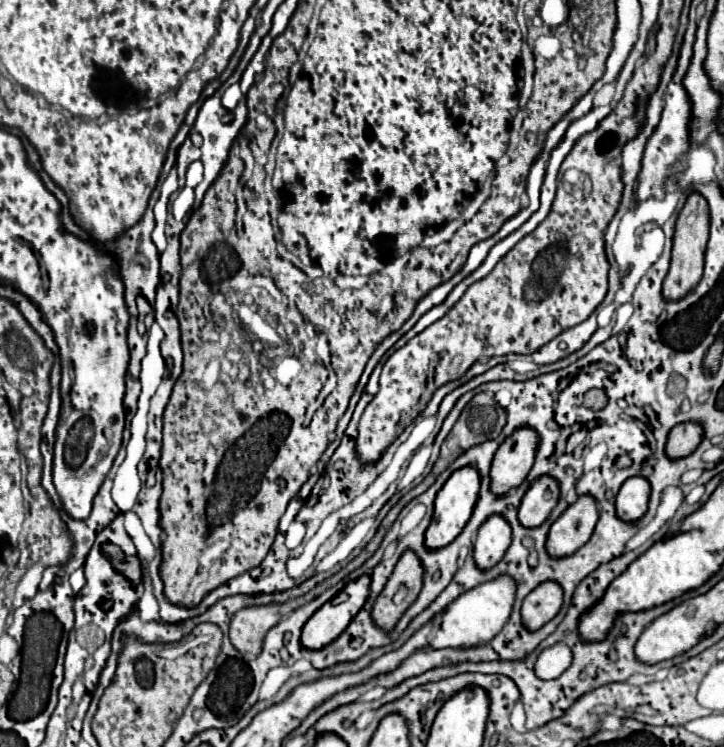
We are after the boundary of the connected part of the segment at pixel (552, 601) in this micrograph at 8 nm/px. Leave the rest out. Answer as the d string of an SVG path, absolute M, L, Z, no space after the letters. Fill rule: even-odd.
M541 583L537 589L533 589L525 599L521 607L523 623L529 631L541 629L547 621L551 621L563 605L563 591L559 583Z

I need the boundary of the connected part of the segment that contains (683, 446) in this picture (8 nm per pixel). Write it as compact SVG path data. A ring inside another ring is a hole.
M685 421L669 431L667 455L671 459L681 459L691 455L703 441L703 427L697 421Z

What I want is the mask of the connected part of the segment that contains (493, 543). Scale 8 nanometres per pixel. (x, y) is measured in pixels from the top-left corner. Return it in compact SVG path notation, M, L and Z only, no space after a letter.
M491 515L477 531L475 561L481 569L499 563L511 543L511 527L503 515Z

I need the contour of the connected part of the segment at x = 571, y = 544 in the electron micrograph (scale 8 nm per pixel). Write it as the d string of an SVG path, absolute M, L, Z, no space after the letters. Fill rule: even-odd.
M591 495L577 497L563 515L551 525L547 537L547 551L551 557L569 557L585 545L599 519L597 501Z

